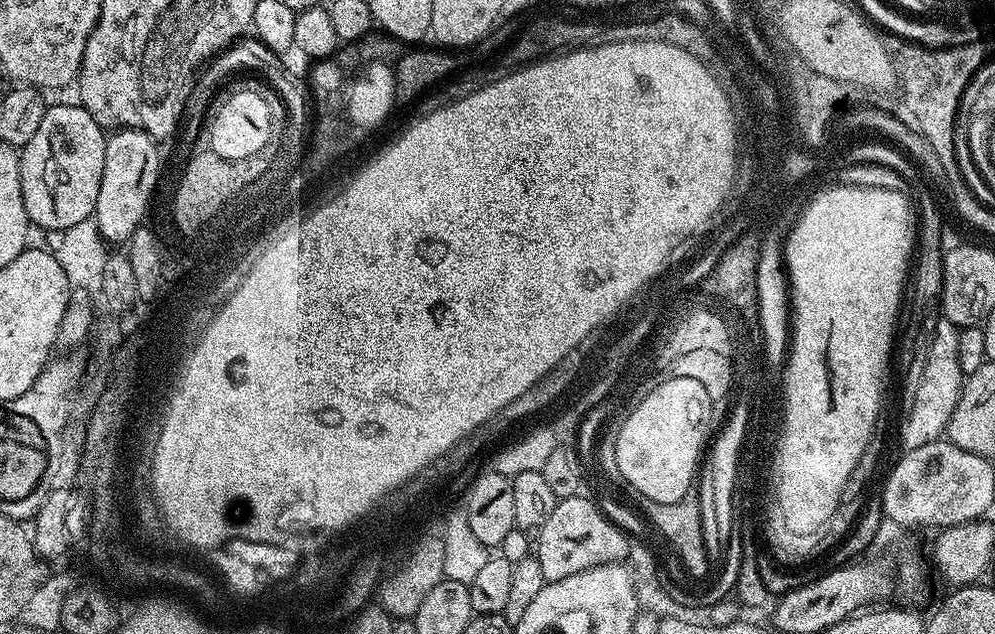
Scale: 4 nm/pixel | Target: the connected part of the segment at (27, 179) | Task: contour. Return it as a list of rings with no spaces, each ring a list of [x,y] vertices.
[[[79,103],[45,107],[42,123],[38,125],[34,138],[19,149],[22,202],[26,202],[26,214],[35,227],[37,224],[40,228],[49,228],[55,234],[61,234],[68,227],[93,219],[98,190],[102,186],[102,166],[106,162],[107,145],[105,129]]]

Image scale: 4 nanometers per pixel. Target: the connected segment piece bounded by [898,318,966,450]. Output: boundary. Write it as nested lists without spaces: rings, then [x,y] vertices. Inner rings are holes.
[[[943,318],[937,319],[932,340],[926,345],[924,357],[928,362],[928,372],[924,372],[924,384],[920,384],[920,392],[916,392],[916,408],[912,408],[908,424],[898,424],[898,444],[901,449],[926,446],[947,433],[950,414],[954,414],[954,406],[958,406],[958,398],[966,379],[966,374],[958,362],[959,337],[960,328],[957,324]]]

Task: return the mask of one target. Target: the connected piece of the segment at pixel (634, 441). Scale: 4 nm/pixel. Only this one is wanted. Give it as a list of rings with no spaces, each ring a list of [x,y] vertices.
[[[672,377],[664,380],[656,389],[650,390],[642,398],[640,405],[629,414],[617,434],[617,462],[622,478],[634,486],[635,491],[640,491],[658,503],[678,502],[687,492],[693,491],[694,481],[697,479],[696,467],[699,464],[701,467],[702,457],[706,452],[704,443],[708,440],[708,431],[714,422],[712,406],[710,394],[706,394],[706,389],[700,383],[694,382],[694,378]]]

